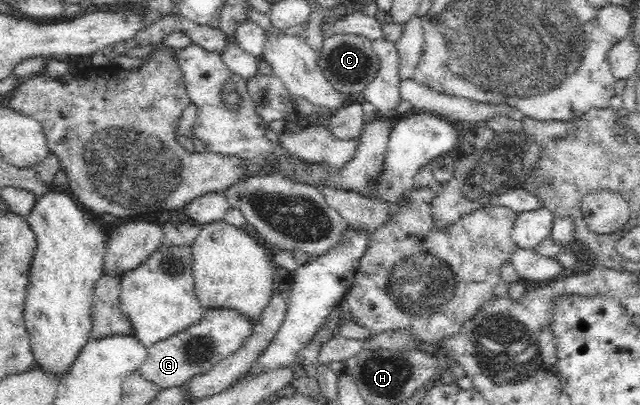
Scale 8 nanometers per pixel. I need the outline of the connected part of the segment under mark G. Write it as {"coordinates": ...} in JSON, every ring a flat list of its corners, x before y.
{"coordinates":[[233,308,206,309,197,324,151,345,138,371,160,389,186,384,235,354,251,336,254,324,255,321]]}

